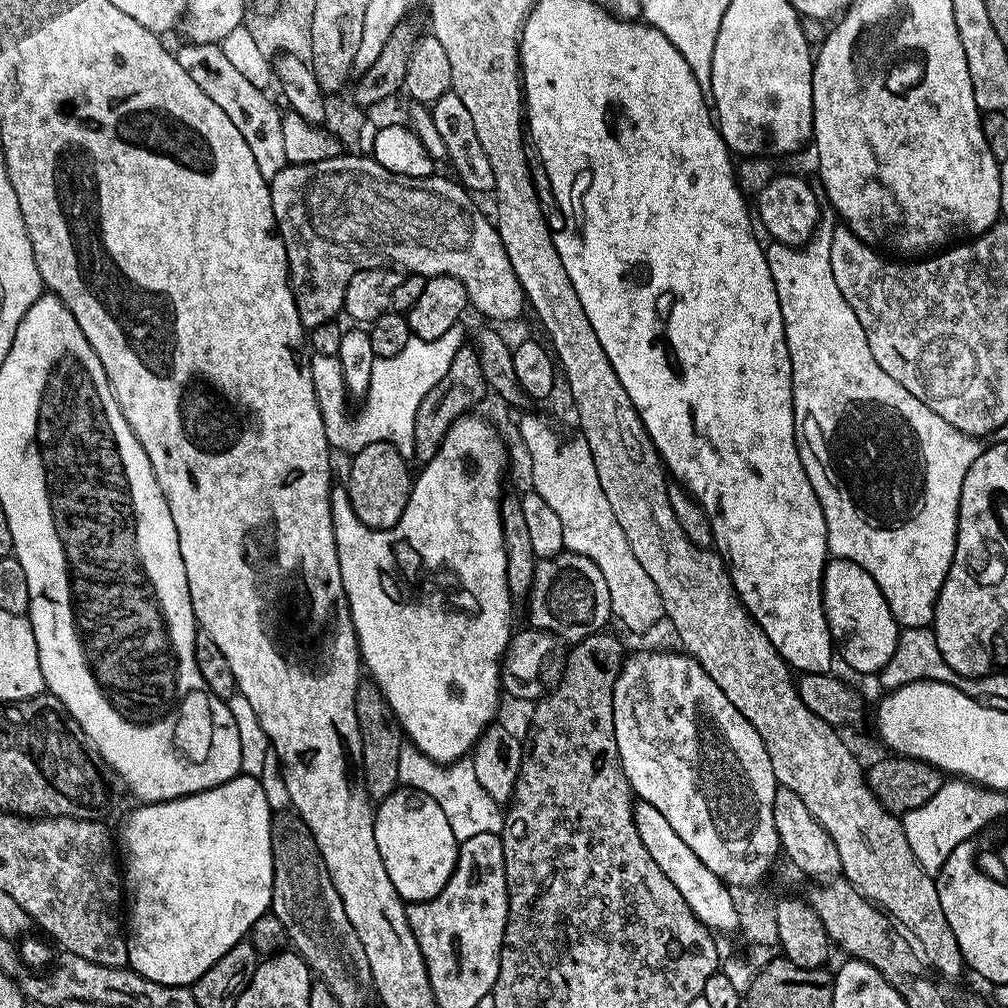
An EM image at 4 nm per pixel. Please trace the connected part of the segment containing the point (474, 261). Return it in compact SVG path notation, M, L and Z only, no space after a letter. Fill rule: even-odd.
M353 154L347 156L328 156L317 164L290 164L284 165L284 169L270 182L272 189L272 209L276 219L276 231L280 233L282 242L286 246L286 258L288 259L288 278L292 285L292 293L296 296L298 306L298 318L303 322L305 329L311 330L335 321L336 315L341 315L344 307L344 295L346 286L354 274L358 274L367 268L383 268L385 266L395 266L405 273L413 276L449 276L458 278L462 286L466 286L469 305L473 309L477 308L484 316L489 316L492 320L516 320L526 312L526 301L524 291L514 274L514 266L510 266L510 258L502 246L500 236L496 232L496 225L491 219L484 217L484 212L475 204L473 197L467 188L458 183L455 179L447 180L444 176L433 174L423 178L406 178L402 174L394 174L390 170L383 168L380 163L373 160L371 155Z

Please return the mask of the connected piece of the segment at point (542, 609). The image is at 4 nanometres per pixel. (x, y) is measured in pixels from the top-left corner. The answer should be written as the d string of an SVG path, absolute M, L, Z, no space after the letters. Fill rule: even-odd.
M563 551L559 556L551 556L548 560L540 560L534 570L532 589L526 597L528 616L531 627L540 628L559 636L561 641L575 642L595 632L603 632L609 627L608 620L613 619L610 606L610 590L606 590L606 578L602 578L602 570L590 562L590 558L580 556L576 552Z

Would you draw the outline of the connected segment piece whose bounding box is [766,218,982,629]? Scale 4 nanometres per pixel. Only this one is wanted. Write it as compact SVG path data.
M824 218L804 247L787 248L772 242L766 248L790 350L798 454L826 518L829 553L862 566L878 582L901 629L926 628L936 613L936 599L955 554L962 482L982 444L977 437L950 426L946 418L938 418L930 406L918 402L906 386L898 386L874 362L866 330L842 298L842 290L834 282L834 270L830 270L830 242L836 227Z

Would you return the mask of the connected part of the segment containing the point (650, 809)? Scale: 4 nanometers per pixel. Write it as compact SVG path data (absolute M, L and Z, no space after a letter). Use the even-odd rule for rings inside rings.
M639 799L632 808L634 822L642 844L649 851L650 858L661 867L662 874L677 887L691 912L695 914L711 931L730 932L736 929L742 920L741 911L737 910L729 887L683 842L682 838L671 829L670 822L654 806Z

